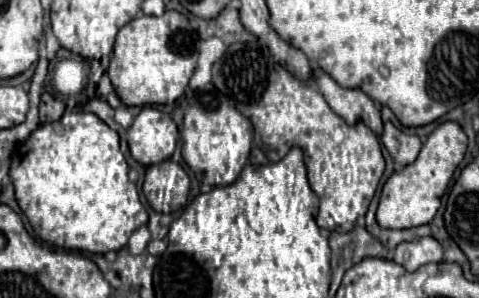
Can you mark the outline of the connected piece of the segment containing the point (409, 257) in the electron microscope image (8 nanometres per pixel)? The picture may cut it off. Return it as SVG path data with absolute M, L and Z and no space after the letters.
M431 236L411 240L411 242L401 242L395 248L395 256L393 256L393 260L397 264L405 266L405 270L409 270L409 272L415 272L423 264L441 262L441 258L443 258L443 248Z

